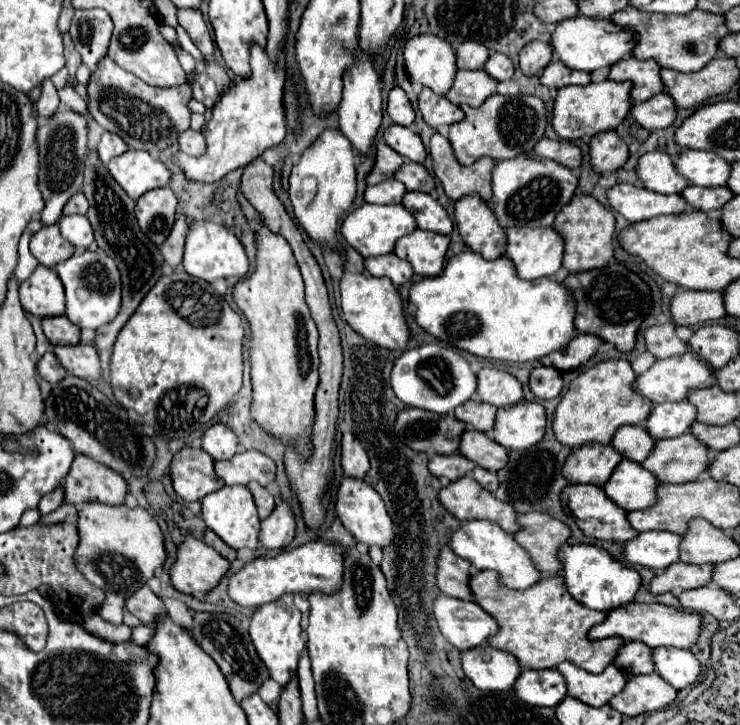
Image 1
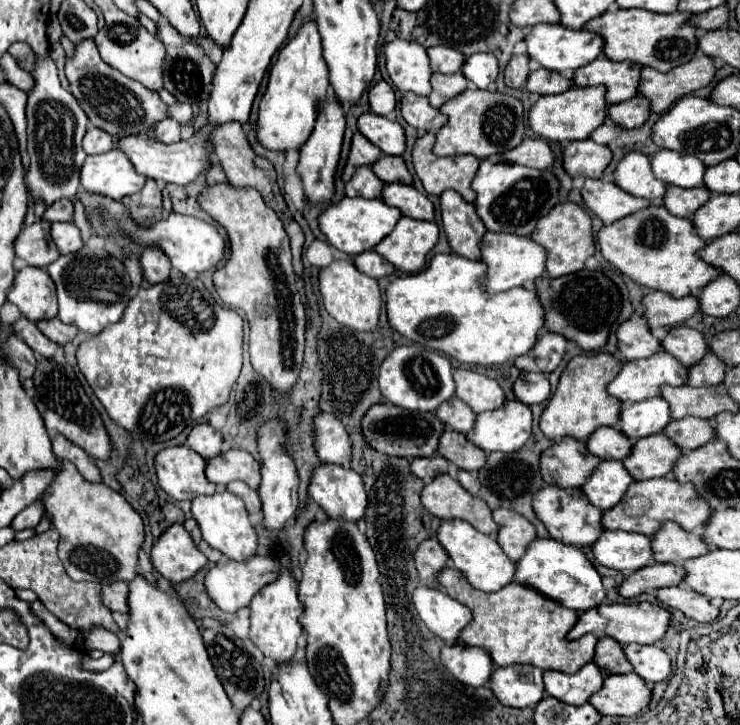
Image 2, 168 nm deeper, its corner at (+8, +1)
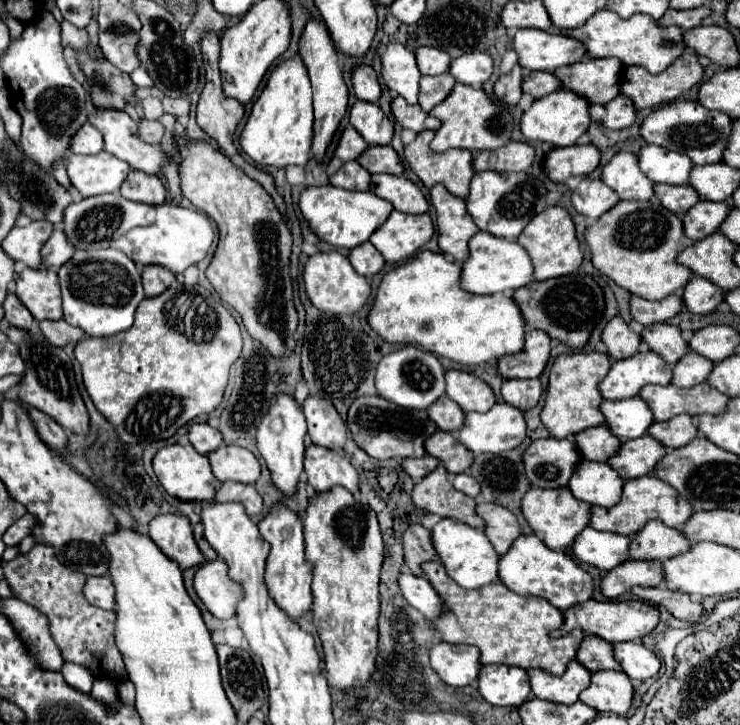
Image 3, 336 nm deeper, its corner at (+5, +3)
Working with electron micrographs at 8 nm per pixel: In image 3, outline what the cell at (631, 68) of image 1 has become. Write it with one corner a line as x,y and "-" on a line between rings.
615,57
585,59
575,65
565,65
555,71
563,87
587,97
591,103
605,105
619,95
623,63

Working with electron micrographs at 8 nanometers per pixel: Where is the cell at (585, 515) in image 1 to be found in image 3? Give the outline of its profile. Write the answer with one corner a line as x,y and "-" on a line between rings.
531,487
521,501
523,515
531,529
543,539
549,549
567,549
575,543
575,537
589,525
591,507
585,501
573,497
567,487
561,489
535,489

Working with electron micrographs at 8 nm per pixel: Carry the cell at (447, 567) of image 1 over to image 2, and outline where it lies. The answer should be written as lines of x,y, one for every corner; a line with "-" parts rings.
436,537
422,541
414,553
414,565
416,565
418,577
424,585
430,585
430,587
440,587
436,583
436,571
442,571
446,561
448,561
448,555
440,547

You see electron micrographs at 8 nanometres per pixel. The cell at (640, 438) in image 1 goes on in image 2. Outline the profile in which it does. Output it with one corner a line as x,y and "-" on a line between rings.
612,427
596,429
588,437
586,447
592,455
596,455
602,461
610,461
610,459
622,461
628,457
628,451
632,449
628,439
624,439
624,435
620,435
620,431
612,429

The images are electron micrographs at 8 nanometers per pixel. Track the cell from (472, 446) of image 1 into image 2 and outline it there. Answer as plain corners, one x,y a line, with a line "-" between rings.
446,429
438,441
438,453
464,471
478,471
484,465
486,453
472,447
462,433

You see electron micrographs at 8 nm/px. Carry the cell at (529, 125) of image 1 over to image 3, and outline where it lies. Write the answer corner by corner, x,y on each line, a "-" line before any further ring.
457,83
453,87
451,95
443,103
433,107
433,111
429,115
441,119
441,123
443,123
441,129
435,133
435,139
431,141
433,151
447,151
453,147
467,149
473,153
491,151
491,149
499,149
499,147
507,145
513,135
511,111
505,105
493,101
483,89
473,89
463,83

